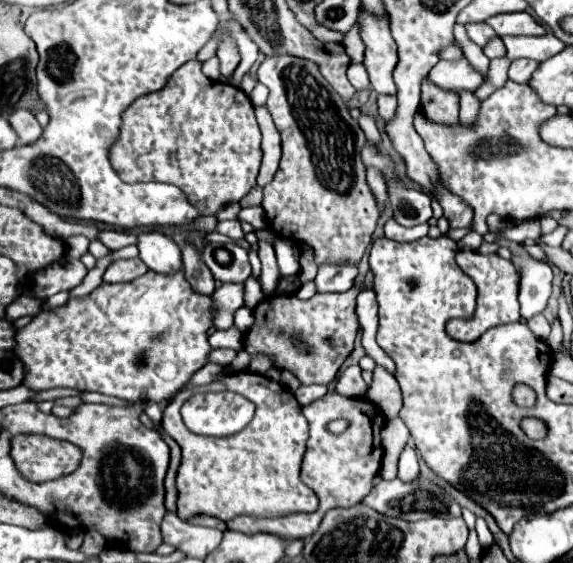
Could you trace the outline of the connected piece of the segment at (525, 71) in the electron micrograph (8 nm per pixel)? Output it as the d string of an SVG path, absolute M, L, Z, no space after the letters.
M514 59L508 71L508 77L516 83L528 83L534 75L534 71L540 67L540 61L534 59Z

